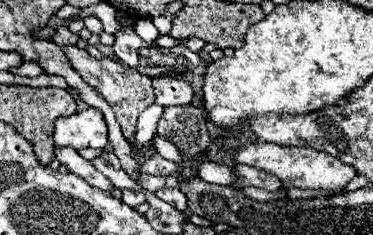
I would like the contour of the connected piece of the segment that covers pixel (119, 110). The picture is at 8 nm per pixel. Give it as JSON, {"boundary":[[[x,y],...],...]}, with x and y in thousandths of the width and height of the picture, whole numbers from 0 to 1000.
{"boundary":[[[180,196],[169,204],[190,281],[217,315],[217,332],[249,366],[287,434],[292,451],[303,460],[308,494],[314,494],[314,519],[324,528],[324,553],[330,553],[330,579],[340,587],[340,604],[357,621],[357,630],[378,630],[378,613],[362,604],[362,519],[373,502],[373,485],[405,451],[416,434],[416,400],[410,400],[410,366],[405,366],[405,340],[340,281],[324,281],[319,264],[298,255],[298,247],[249,247],[239,238],[228,213],[206,204],[206,196]]]}

